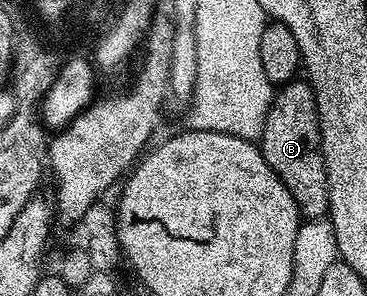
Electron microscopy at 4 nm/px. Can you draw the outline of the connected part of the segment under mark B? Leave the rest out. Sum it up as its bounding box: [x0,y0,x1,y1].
[260,81,330,219]

